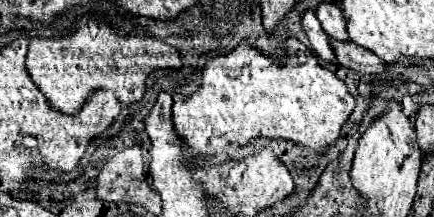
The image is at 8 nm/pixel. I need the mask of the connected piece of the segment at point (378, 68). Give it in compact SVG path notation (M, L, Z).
M331 40L337 62L361 76L381 76L381 72L385 70L385 62L379 60L373 52L365 52L363 48L353 46L353 42L337 42Z

